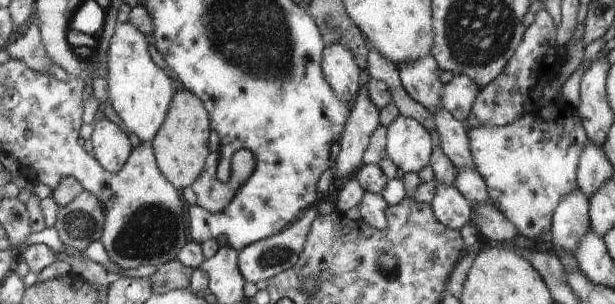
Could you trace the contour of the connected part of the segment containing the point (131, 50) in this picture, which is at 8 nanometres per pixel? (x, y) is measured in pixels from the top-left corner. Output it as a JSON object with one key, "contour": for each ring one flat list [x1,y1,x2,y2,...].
{"contour":[[131,22,117,25,114,35,109,38,109,74,106,79,110,104,128,131,137,135,141,143,152,143,167,117,169,104,175,97,173,82,161,68,153,64,145,36]]}

